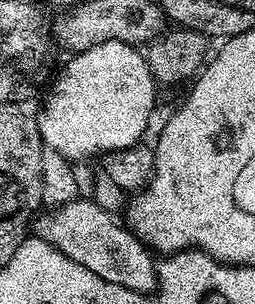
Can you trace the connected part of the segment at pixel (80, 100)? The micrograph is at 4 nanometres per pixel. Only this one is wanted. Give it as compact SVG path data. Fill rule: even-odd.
M110 39L89 49L72 54L63 67L63 72L50 84L51 96L43 103L43 112L38 112L39 132L44 144L54 154L64 159L78 161L90 155L102 156L109 151L120 151L136 146L147 131L147 122L155 111L157 84L147 64L146 54L138 46Z

